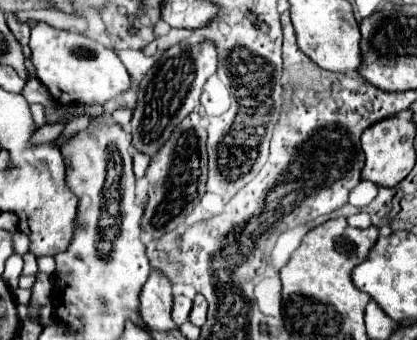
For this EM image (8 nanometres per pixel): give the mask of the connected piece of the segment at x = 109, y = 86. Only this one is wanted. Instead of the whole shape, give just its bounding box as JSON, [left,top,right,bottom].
[30,21,130,105]

